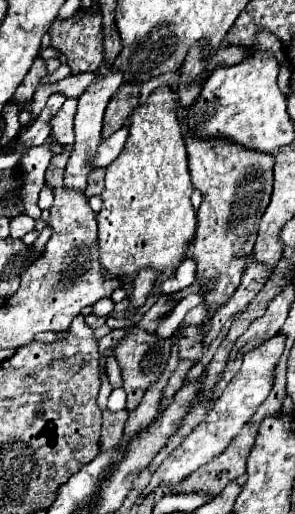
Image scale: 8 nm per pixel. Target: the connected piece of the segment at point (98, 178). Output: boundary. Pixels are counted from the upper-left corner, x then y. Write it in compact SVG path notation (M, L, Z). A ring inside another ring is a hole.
M94 168L90 172L90 178L88 178L88 188L86 188L86 196L96 196L96 194L102 194L104 190L104 168Z

